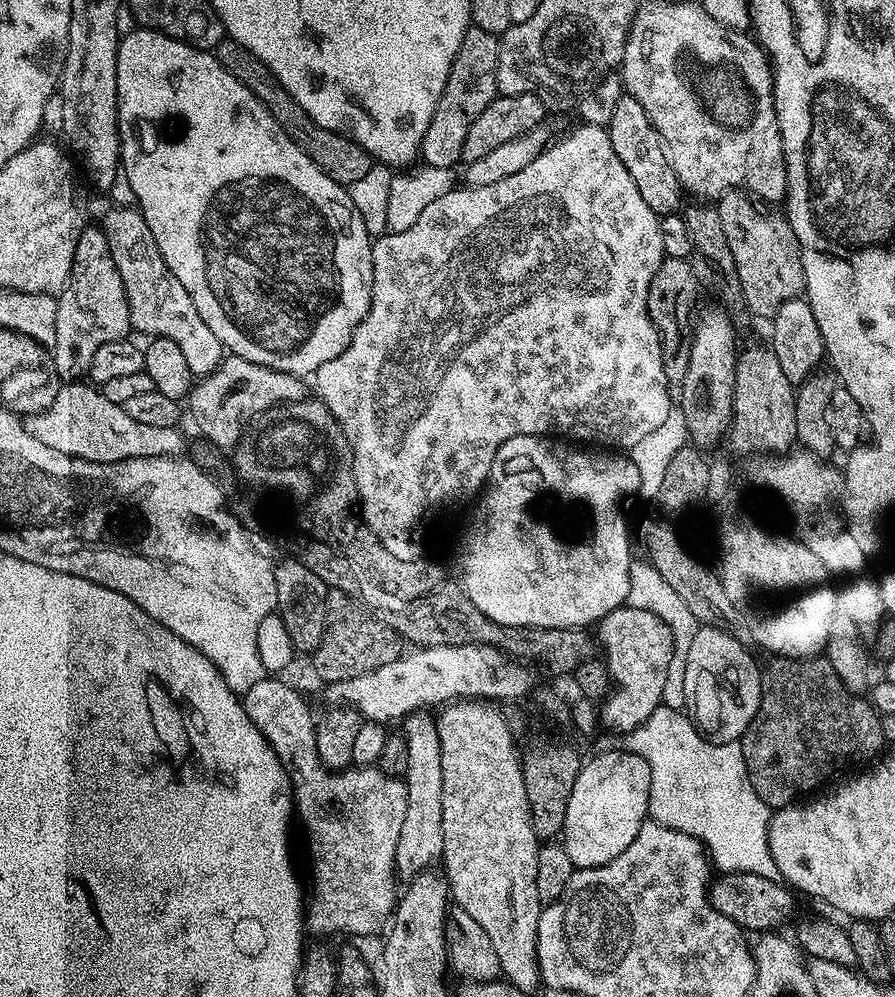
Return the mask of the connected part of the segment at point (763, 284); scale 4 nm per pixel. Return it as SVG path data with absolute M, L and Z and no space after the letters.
M729 190L715 201L714 207L722 220L727 245L734 256L738 282L747 311L771 318L786 302L804 292L804 271L798 238L783 215L771 216L743 190Z

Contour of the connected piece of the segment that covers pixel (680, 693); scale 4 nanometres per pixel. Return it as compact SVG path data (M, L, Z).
M638 562L632 566L630 570L630 589L627 590L625 603L627 607L649 610L651 613L657 614L666 622L668 629L671 630L672 656L669 669L666 672L666 681L663 683L661 703L665 707L681 711L685 704L686 662L688 661L691 643L694 642L700 623L679 594L670 587L659 572L648 562L643 562L643 564Z

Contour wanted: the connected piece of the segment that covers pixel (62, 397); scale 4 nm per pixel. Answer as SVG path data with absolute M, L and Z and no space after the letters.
M88 382L65 383L45 412L27 417L26 427L38 442L53 450L62 450L67 456L99 464L147 456L179 457L184 448L184 436L179 427L163 428L134 422L134 418L126 414L123 404L110 402L99 387Z

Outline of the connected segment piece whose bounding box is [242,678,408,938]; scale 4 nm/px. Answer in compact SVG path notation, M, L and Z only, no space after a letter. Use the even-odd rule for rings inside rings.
M265 678L263 680L259 680L257 684L254 686L250 686L250 690L246 693L243 693L242 696L242 703L244 709L246 710L246 714L250 719L252 719L252 724L255 728L259 730L259 732L266 738L266 742L272 747L274 750L274 754L277 758L279 758L280 763L284 765L285 768L288 769L288 779L292 782L292 799L294 801L294 816L295 819L298 821L299 827L300 824L304 827L304 836L308 839L308 860L312 863L312 896L311 892L310 895L307 897L306 900L306 911L304 913L304 927L306 929L307 935L309 937L312 936L324 936L327 932L349 932L349 937L358 938L354 936L372 936L375 934L376 931L379 930L380 927L387 925L389 923L390 917L393 915L394 909L398 903L398 890L396 892L396 880L398 881L398 873L396 871L396 851L398 850L398 834L402 834L402 822L406 818L406 794L408 793L408 785L404 783L403 779L399 775L396 776L387 776L384 772L379 772L379 767L376 766L351 766L349 768L344 769L339 774L334 774L334 772L329 769L326 765L324 765L318 754L318 746L316 745L316 727L317 721L312 721L312 712L308 709L308 704L306 701L303 700L302 697L299 696L298 693L295 692L294 689L291 688L290 685L284 681L284 678Z

